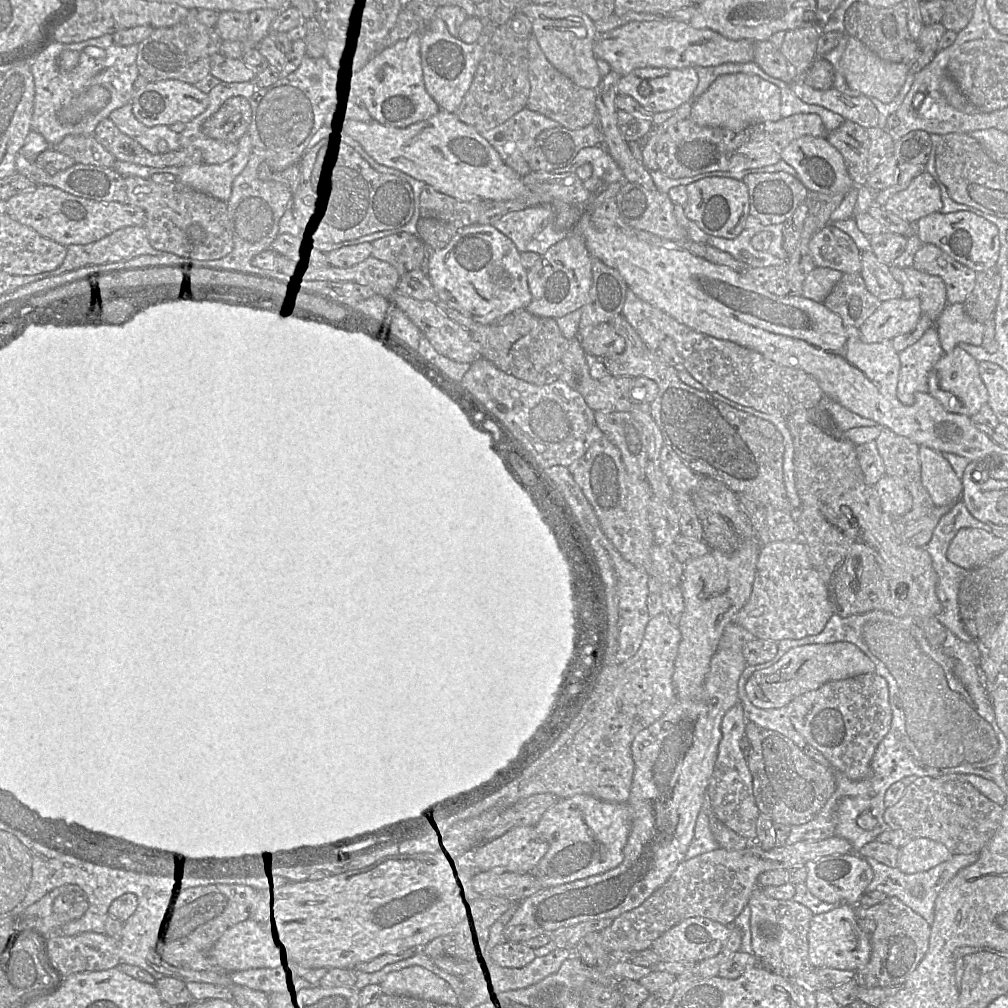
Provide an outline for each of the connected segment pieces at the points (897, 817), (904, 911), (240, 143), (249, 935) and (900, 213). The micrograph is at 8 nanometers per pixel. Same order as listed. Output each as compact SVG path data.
M929 776L916 778L902 797L883 813L890 830L903 830L912 838L941 842L952 854L979 853L997 831L1003 807L989 800L971 784L959 780L940 781Z
M887 896L884 901L871 907L854 906L854 908L857 918L870 919L876 923L876 928L870 936L871 952L869 961L855 971L854 978L857 984L865 988L902 985L916 969L928 949L930 925L923 917L895 897Z
M248 133L235 143L237 152L229 160L220 164L200 163L182 166L176 179L226 202L231 195L234 178L246 166L251 153L251 138Z
M249 918L227 929L213 945L209 956L228 973L259 967L276 968L285 960L286 944L267 924Z
M926 171L916 176L905 190L893 194L883 206L909 224L916 224L932 213L939 213L942 207L940 188Z

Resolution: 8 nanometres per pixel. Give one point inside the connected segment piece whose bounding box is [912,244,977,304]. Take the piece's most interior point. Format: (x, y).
(959, 280)

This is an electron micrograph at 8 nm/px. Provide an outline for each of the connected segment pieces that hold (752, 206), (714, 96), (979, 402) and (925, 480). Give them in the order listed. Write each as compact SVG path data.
M786 172L748 174L742 181L748 187L749 214L758 218L762 225L782 224L805 202L809 191L797 177Z
M733 73L718 77L693 101L690 119L699 126L717 127L734 132L763 122L780 120L781 92L778 86L753 74Z
M958 346L950 353L943 354L928 374L928 393L937 399L945 410L969 417L973 416L988 402L988 391L979 375L978 363L969 353Z
M918 446L916 455L921 483L935 506L953 504L961 499L961 480L941 452Z

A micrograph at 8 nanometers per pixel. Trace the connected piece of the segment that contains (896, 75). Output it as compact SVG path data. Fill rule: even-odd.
M851 36L841 57L840 68L848 86L852 90L859 91L869 98L876 98L884 104L890 103L896 97L903 87L908 74L907 64L885 61L861 41Z

